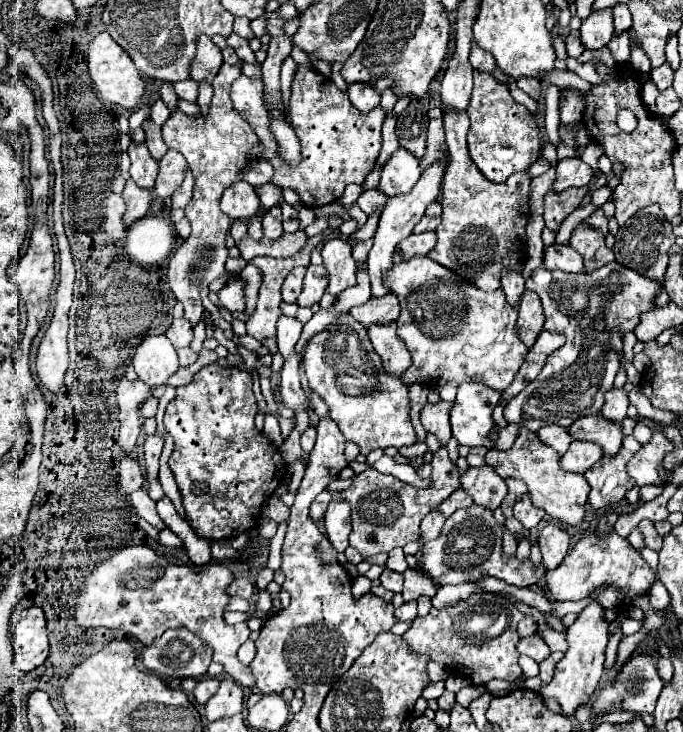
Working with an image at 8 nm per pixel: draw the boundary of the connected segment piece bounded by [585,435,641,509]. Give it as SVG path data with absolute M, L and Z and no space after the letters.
M627 435L615 457L603 457L585 473L585 479L591 485L589 503L593 505L593 509L609 507L625 497L631 487L631 479L625 471L625 465L639 449L641 443L633 435Z

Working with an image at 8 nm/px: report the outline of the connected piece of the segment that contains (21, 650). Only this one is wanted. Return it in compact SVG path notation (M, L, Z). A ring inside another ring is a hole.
M39 607L13 609L9 619L9 635L15 651L17 667L27 673L39 667L49 655L45 613Z

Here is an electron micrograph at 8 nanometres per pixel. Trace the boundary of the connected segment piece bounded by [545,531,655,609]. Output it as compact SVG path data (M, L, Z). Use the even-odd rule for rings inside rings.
M613 531L607 535L607 539L599 539L597 535L583 537L575 545L575 549L569 551L569 555L563 559L563 563L557 569L547 571L545 579L547 579L547 589L551 591L553 599L559 599L559 601L565 601L565 599L579 601L603 583L615 585L617 589L621 589L619 605L627 609L635 597L649 593L649 587L655 581L655 573L645 563L645 559L629 543L625 543L623 537L619 537Z

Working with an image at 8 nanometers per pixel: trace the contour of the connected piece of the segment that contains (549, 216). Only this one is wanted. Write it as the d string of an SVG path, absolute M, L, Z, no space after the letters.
M589 185L579 188L571 187L561 191L561 193L557 193L555 189L549 189L547 195L545 195L545 205L543 205L545 207L545 213L543 213L545 225L549 229L557 231L561 221L577 209L577 205L581 203L583 195L588 192L590 192Z

